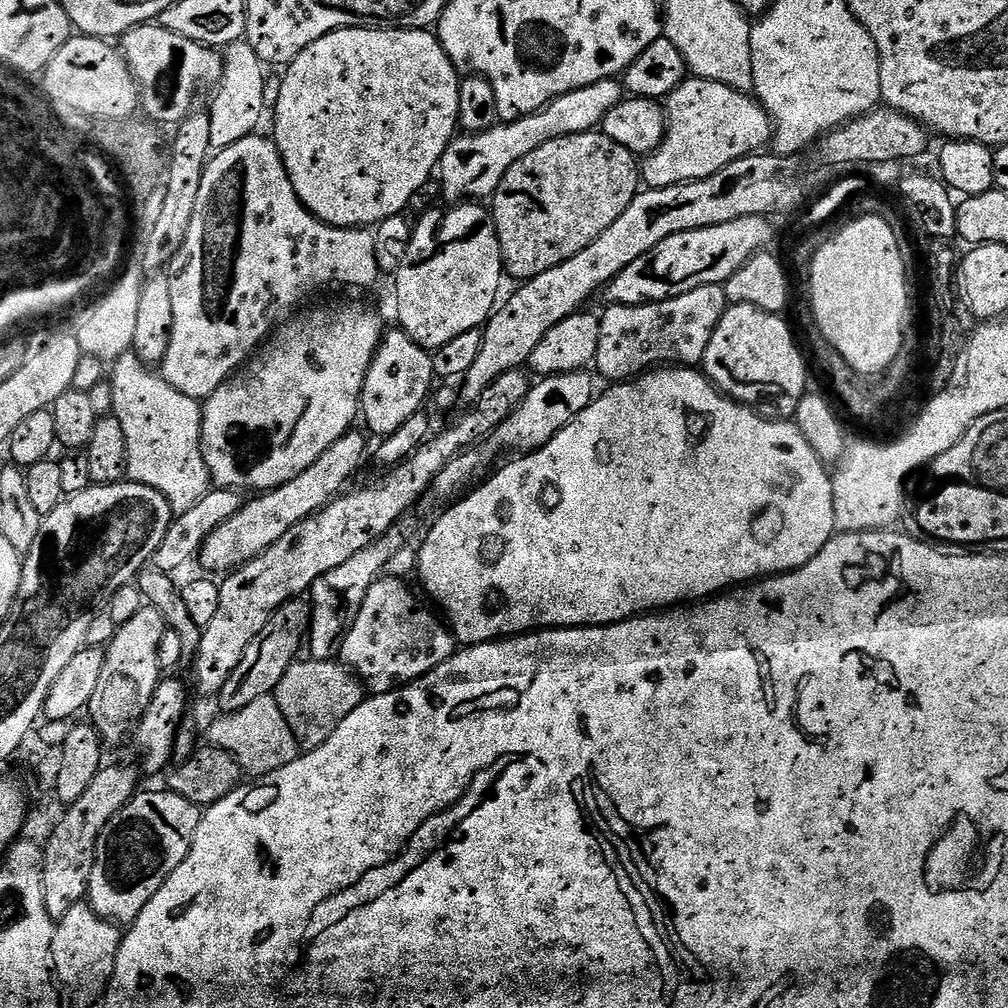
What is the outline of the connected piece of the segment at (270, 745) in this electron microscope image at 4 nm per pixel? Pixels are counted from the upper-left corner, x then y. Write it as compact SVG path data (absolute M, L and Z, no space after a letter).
M275 697L256 699L241 711L225 713L218 718L208 732L209 743L231 755L247 775L263 778L291 762L297 755L295 736L285 723Z

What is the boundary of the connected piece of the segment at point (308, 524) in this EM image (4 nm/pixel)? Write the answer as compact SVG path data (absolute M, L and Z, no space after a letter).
M517 370L499 376L484 391L482 398L478 398L476 403L467 409L468 413L461 418L458 424L454 425L453 428L446 429L445 432L440 433L438 436L436 434L433 438L425 440L420 445L420 448L404 463L393 467L387 473L389 476L377 488L366 488L362 492L352 492L349 496L344 494L339 498L333 499L327 507L309 517L295 531L288 532L280 541L274 542L260 556L255 557L250 563L251 566L244 566L237 571L233 571L220 584L218 614L214 614L214 622L210 622L210 626L203 629L198 655L192 667L193 674L196 674L199 692L204 696L217 697L230 676L232 676L233 671L241 664L248 647L265 635L272 615L283 604L288 603L289 600L303 597L311 589L315 580L322 580L329 572L336 572L338 566L342 566L347 560L354 558L354 554L358 554L367 548L372 548L377 542L385 539L391 533L388 531L419 502L420 495L424 491L427 493L431 489L436 475L455 456L473 447L477 442L487 440L488 435L495 428L502 426L502 422L506 422L506 418L510 418L512 411L523 402L529 392L530 381L528 382L522 373L523 371Z

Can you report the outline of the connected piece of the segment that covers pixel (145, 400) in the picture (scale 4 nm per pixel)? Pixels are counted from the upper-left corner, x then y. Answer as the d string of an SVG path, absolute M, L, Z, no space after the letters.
M124 358L115 365L116 380L114 417L121 424L127 452L126 476L131 483L145 484L160 493L173 513L179 514L193 508L210 490L208 467L200 443L204 413L201 401L182 394L159 375L151 376L149 369L136 358Z

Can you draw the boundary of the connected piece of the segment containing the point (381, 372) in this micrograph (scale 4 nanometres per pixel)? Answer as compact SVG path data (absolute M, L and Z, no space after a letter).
M401 328L387 329L383 333L360 395L361 417L363 420L365 418L367 426L378 438L394 435L415 412L423 409L424 400L427 396L429 399L430 386L436 378L432 357L427 349L416 344Z

